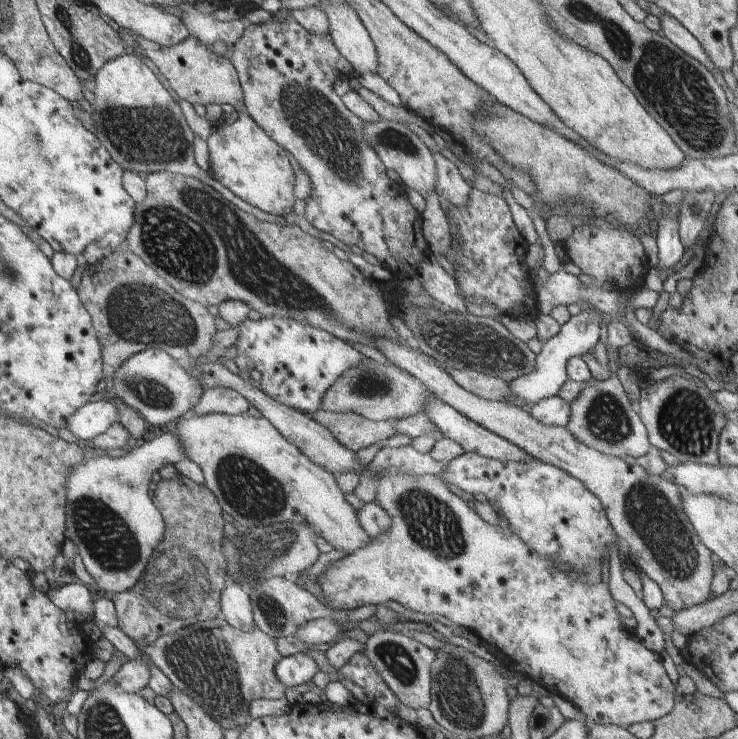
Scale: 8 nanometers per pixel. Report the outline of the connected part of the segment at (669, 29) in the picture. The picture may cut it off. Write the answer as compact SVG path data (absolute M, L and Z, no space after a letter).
M664 11L660 20L662 34L668 37L668 40L671 40L678 48L684 50L686 54L698 60L698 62L704 65L710 72L718 72L718 70L714 68L714 64L710 62L710 58L708 58L708 54L706 54L700 41L687 28L684 28L676 18Z

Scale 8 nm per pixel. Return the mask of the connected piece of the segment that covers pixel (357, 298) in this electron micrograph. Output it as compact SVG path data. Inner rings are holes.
M156 171L143 176L147 186L144 202L135 203L135 224L128 233L126 247L140 256L181 295L204 306L240 300L268 318L293 318L336 335L336 338L372 347L376 338L388 338L407 345L390 322L387 300L374 281L368 282L350 261L338 260L336 254L317 238L302 231L297 224L281 225L259 220L244 212L200 179Z

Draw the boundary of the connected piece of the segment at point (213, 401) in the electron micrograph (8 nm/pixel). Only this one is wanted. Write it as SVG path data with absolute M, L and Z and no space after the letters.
M214 386L204 390L193 413L198 416L212 413L241 415L246 413L250 406L251 402L248 402L248 399L233 387Z

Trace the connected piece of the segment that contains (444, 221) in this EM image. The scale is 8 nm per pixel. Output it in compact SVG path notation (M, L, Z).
M428 192L424 196L426 207L423 214L424 238L429 244L430 254L446 255L448 248L453 248L450 227L446 213L439 204L439 196L435 192Z

